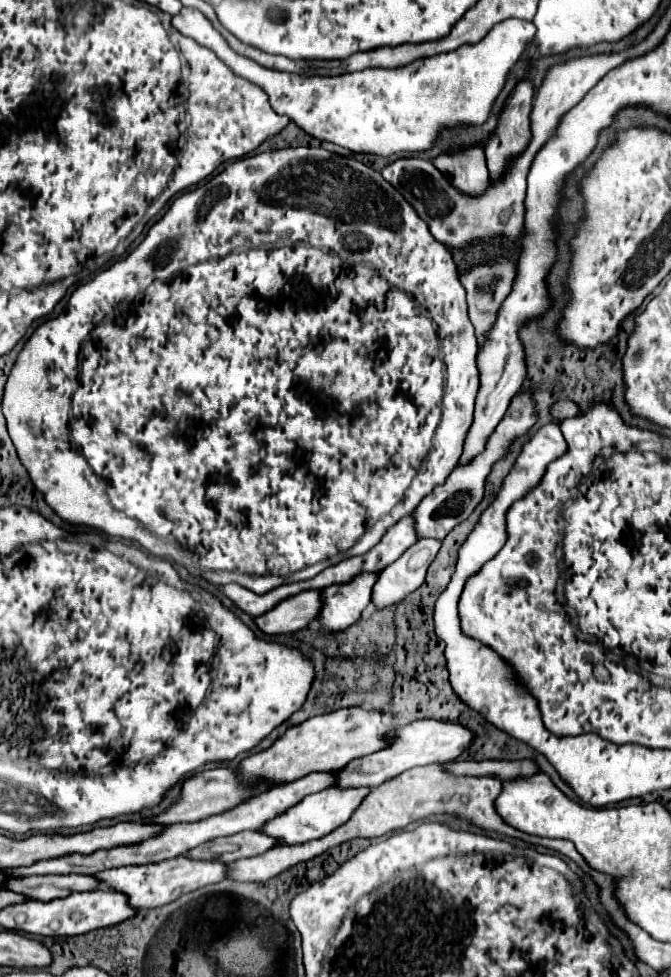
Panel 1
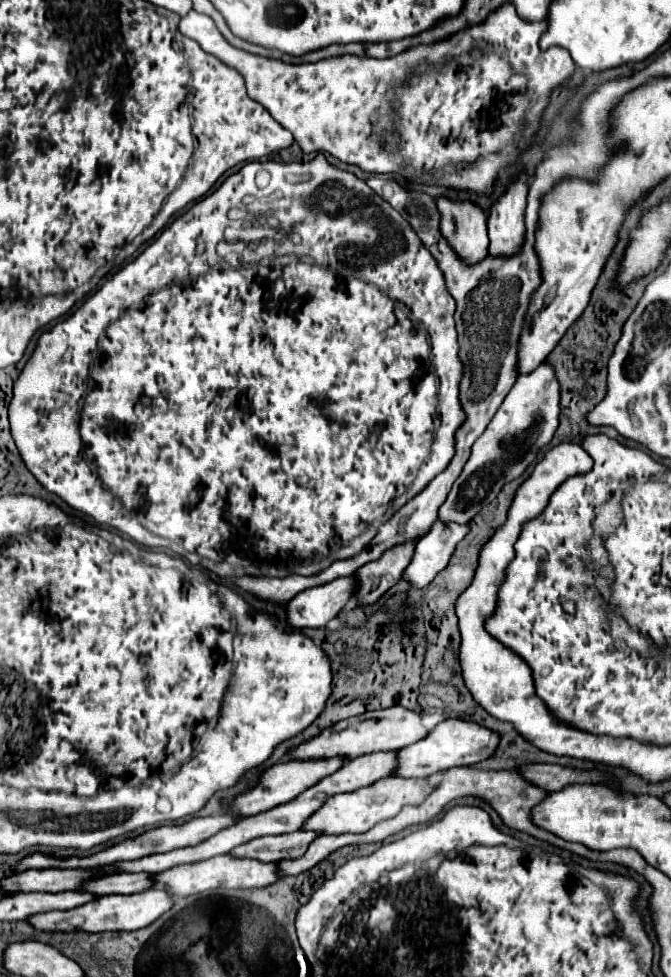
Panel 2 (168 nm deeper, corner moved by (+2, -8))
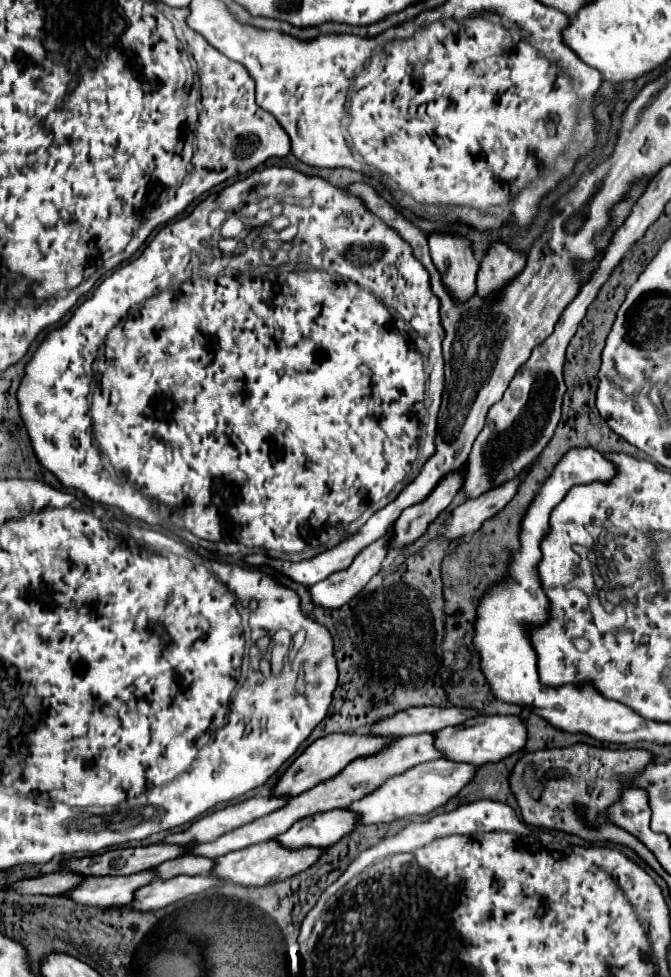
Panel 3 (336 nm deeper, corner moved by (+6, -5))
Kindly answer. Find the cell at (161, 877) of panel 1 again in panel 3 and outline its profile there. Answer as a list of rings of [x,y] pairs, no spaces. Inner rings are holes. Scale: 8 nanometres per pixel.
[[[266,840],[264,844],[254,844],[254,846],[224,854],[220,858],[214,858],[216,866],[214,866],[212,874],[222,880],[242,884],[242,886],[264,886],[264,884],[286,880],[286,878],[310,868],[312,864],[316,864],[316,860],[322,854],[324,854],[324,848],[300,848],[300,850],[292,852],[290,848],[280,848],[280,844],[276,844],[274,840]]]

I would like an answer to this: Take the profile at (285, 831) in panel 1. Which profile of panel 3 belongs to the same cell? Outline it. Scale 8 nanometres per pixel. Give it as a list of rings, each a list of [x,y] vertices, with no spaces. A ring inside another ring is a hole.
[[[432,760],[418,764],[416,768],[410,768],[408,772],[400,776],[392,776],[386,780],[376,792],[368,794],[364,800],[354,802],[350,808],[358,812],[362,818],[362,824],[376,824],[376,822],[392,822],[404,816],[414,816],[414,814],[430,814],[436,808],[442,808],[452,800],[464,786],[468,786],[474,780],[476,766],[466,764],[466,762],[454,762],[454,760]]]

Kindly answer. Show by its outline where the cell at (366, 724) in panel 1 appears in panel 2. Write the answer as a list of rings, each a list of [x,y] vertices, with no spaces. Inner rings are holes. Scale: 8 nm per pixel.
[[[390,707],[380,711],[368,711],[364,715],[344,719],[342,723],[334,723],[332,727],[326,727],[320,735],[300,743],[298,747],[292,747],[286,753],[286,757],[292,761],[292,759],[332,759],[336,755],[344,755],[344,761],[352,761],[358,755],[370,755],[372,751],[398,751],[402,747],[408,747],[410,743],[420,741],[426,735],[428,731],[422,727],[418,713],[408,711],[404,707]]]

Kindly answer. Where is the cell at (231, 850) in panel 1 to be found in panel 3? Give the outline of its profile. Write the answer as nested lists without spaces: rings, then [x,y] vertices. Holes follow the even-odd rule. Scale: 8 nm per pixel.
[[[328,810],[298,820],[288,832],[280,834],[276,840],[286,848],[294,850],[302,846],[328,848],[348,836],[348,832],[354,832],[358,822],[360,816],[352,810]]]

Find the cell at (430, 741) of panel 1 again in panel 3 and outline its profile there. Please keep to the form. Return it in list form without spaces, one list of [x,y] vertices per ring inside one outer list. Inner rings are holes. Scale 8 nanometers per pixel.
[[[476,716],[458,726],[448,726],[436,732],[436,746],[446,754],[446,758],[456,762],[468,762],[474,766],[500,762],[520,750],[524,750],[528,740],[528,728],[518,716]]]

